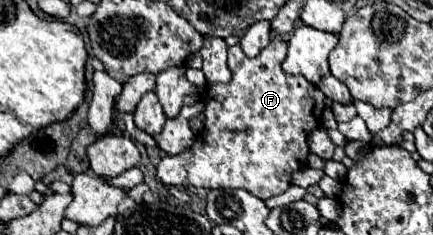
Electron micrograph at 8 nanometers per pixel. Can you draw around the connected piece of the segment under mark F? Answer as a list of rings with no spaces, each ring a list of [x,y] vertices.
[[[274,39],[258,57],[250,59],[248,55],[244,55],[242,47],[240,45],[234,45],[228,49],[228,67],[232,71],[232,81],[230,83],[212,83],[206,87],[206,93],[202,97],[202,103],[204,103],[204,135],[202,137],[196,137],[194,139],[194,145],[188,147],[186,151],[178,153],[178,155],[166,155],[160,165],[158,165],[158,171],[156,171],[156,177],[158,181],[162,183],[168,183],[168,185],[176,185],[176,187],[202,187],[202,189],[220,189],[220,187],[226,187],[226,189],[248,189],[250,193],[254,193],[256,197],[260,199],[270,199],[270,197],[276,197],[280,193],[284,193],[292,181],[292,173],[298,171],[298,169],[304,169],[306,167],[306,161],[308,161],[308,155],[310,155],[310,149],[308,149],[308,135],[320,127],[320,119],[322,119],[322,111],[324,111],[324,93],[314,85],[314,83],[308,83],[302,75],[288,75],[284,69],[282,69],[282,63],[284,63],[284,55],[288,53],[288,45],[286,41],[282,39]]]

